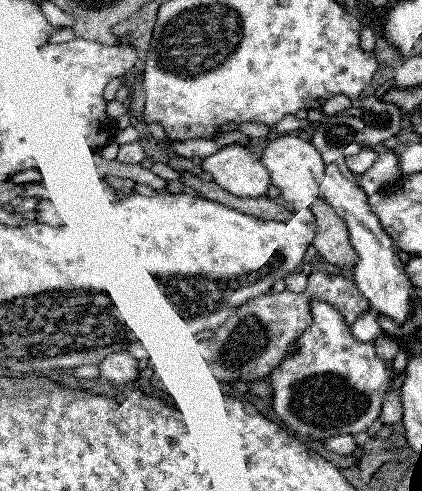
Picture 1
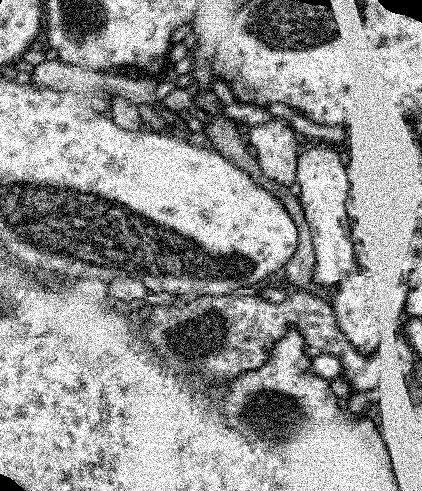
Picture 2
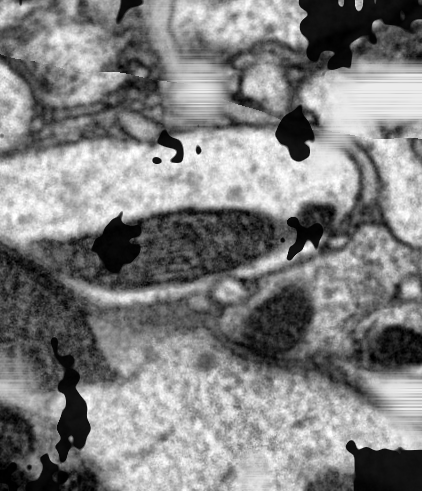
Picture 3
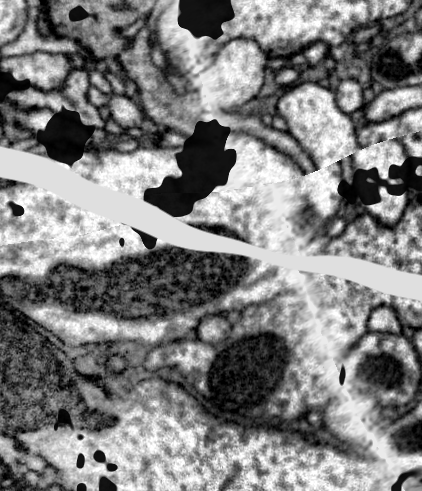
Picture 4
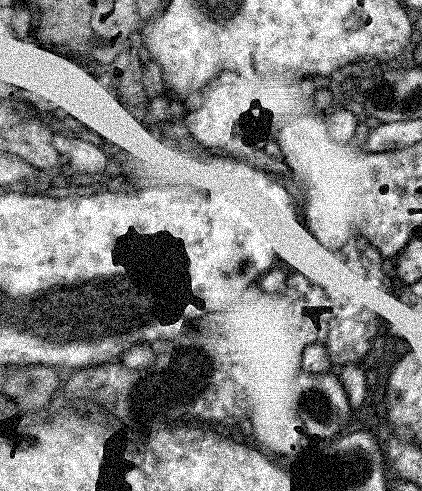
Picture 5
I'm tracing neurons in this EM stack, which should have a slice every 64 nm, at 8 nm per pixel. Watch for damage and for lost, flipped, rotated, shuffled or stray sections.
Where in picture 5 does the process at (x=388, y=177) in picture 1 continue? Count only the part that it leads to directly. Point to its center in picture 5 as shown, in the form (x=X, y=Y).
(x=396, y=136)

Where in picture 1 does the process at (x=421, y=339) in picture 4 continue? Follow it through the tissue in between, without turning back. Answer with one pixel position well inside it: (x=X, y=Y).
(x=392, y=410)

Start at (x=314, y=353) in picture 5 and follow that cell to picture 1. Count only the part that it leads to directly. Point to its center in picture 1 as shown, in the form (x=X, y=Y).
(x=366, y=329)

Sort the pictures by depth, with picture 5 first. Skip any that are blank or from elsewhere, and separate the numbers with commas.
5, 4, 3, 2, 1

